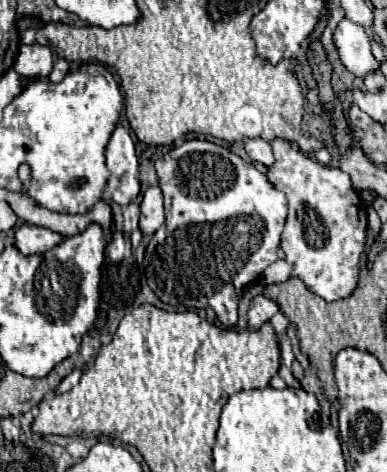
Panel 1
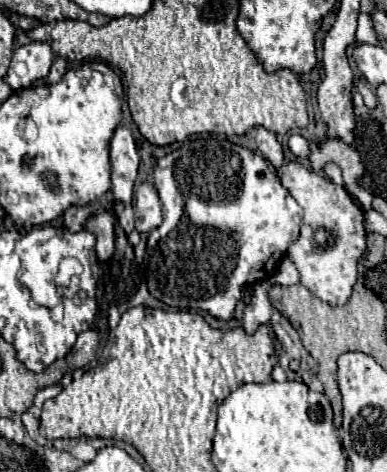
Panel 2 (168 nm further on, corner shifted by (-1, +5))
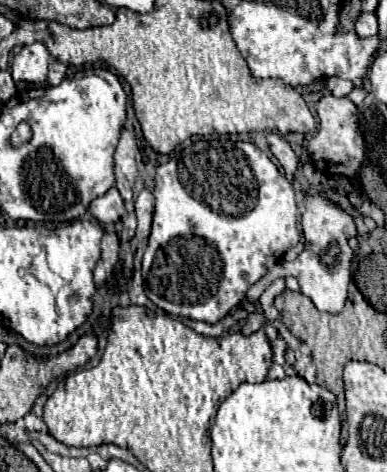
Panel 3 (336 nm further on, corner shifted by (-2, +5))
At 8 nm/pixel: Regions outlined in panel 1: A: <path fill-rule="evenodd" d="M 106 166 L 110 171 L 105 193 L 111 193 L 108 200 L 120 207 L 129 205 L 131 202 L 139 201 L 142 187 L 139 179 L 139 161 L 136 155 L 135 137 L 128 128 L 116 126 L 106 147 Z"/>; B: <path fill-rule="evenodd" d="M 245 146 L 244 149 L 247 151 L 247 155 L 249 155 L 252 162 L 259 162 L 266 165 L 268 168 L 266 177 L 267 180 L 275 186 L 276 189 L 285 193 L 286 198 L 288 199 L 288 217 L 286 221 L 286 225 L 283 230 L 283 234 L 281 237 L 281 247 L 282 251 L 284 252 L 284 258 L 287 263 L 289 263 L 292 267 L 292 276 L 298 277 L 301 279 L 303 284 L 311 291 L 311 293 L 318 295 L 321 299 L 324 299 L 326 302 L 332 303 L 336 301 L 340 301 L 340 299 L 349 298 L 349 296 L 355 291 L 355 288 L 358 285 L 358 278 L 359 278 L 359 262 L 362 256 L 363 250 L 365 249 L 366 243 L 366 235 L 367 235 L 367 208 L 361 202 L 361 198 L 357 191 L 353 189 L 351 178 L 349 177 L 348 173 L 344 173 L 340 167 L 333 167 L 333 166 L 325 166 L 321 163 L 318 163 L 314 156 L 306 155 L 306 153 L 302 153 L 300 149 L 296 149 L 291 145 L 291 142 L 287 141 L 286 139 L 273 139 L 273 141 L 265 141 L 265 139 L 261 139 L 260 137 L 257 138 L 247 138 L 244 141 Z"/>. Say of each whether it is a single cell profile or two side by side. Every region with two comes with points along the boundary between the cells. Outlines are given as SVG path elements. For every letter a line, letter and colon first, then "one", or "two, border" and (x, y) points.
A: one
B: two, border (270, 142), (271, 152), (275, 159), (267, 167)

